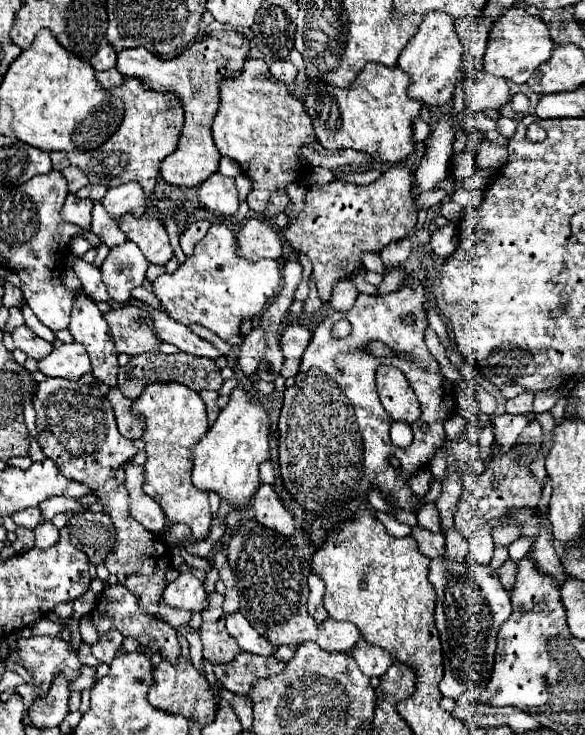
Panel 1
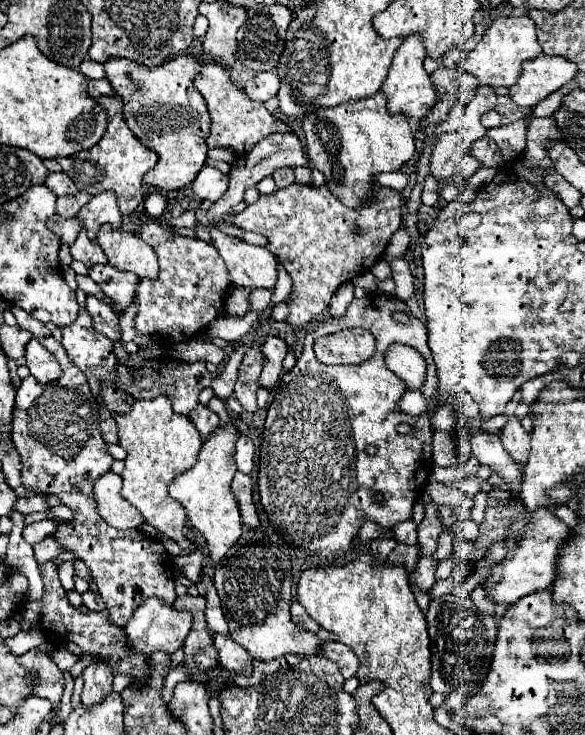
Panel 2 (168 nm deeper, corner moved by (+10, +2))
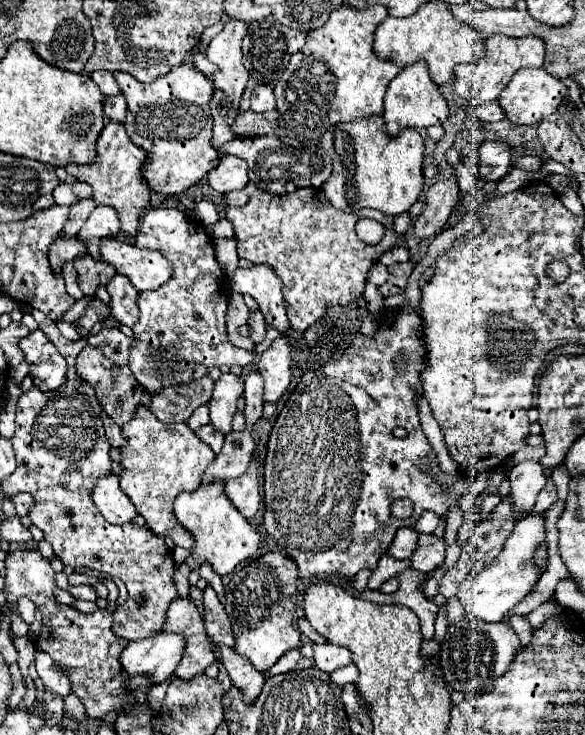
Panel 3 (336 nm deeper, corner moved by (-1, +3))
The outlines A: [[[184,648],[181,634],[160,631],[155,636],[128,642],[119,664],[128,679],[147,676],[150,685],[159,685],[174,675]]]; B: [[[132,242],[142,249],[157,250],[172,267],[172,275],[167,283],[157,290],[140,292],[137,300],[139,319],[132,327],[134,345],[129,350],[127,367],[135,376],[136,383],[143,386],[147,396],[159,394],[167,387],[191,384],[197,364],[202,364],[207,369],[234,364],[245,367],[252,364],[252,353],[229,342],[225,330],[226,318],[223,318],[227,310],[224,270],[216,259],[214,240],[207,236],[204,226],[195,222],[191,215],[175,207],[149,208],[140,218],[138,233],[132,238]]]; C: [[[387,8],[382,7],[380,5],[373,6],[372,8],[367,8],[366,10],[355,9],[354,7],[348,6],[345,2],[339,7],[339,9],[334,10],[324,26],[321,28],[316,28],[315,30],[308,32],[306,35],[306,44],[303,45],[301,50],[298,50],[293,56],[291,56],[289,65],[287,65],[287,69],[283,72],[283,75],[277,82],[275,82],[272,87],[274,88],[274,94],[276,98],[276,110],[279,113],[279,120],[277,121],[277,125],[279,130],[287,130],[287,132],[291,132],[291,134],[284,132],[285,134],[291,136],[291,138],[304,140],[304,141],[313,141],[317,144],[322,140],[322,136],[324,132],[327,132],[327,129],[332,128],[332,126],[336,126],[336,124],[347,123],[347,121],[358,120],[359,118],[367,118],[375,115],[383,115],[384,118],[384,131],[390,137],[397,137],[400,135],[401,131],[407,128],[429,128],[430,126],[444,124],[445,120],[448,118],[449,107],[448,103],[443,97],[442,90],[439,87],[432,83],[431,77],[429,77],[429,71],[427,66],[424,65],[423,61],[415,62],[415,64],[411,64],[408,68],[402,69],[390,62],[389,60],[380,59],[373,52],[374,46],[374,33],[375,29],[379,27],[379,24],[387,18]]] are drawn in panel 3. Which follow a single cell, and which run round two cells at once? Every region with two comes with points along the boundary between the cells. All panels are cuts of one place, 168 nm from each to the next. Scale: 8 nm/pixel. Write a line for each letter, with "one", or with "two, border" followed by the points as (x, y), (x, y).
A: one
B: one
C: two, border (402, 69), (387, 86), (383, 96), (382, 114)

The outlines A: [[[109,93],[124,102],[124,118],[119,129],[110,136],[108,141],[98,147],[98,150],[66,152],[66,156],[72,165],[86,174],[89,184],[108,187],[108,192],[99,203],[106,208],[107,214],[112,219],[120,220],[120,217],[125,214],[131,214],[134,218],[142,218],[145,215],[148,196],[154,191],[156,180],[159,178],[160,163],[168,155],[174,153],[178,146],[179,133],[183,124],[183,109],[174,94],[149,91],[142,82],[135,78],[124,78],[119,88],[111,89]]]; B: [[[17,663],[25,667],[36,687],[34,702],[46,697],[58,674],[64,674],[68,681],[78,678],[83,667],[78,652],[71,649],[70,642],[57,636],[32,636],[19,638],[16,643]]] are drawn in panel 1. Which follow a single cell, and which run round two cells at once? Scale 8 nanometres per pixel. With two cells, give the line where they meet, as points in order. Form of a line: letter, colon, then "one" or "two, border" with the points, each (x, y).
A: two, border (108, 187), (134, 181), (147, 196)
B: one

